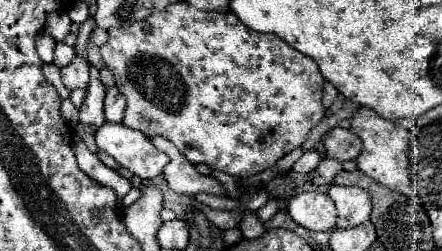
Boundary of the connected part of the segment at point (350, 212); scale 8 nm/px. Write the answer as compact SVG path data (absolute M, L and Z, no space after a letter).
M333 184L327 194L333 198L333 202L337 206L337 226L335 226L337 230L355 228L369 220L371 200L365 190Z

